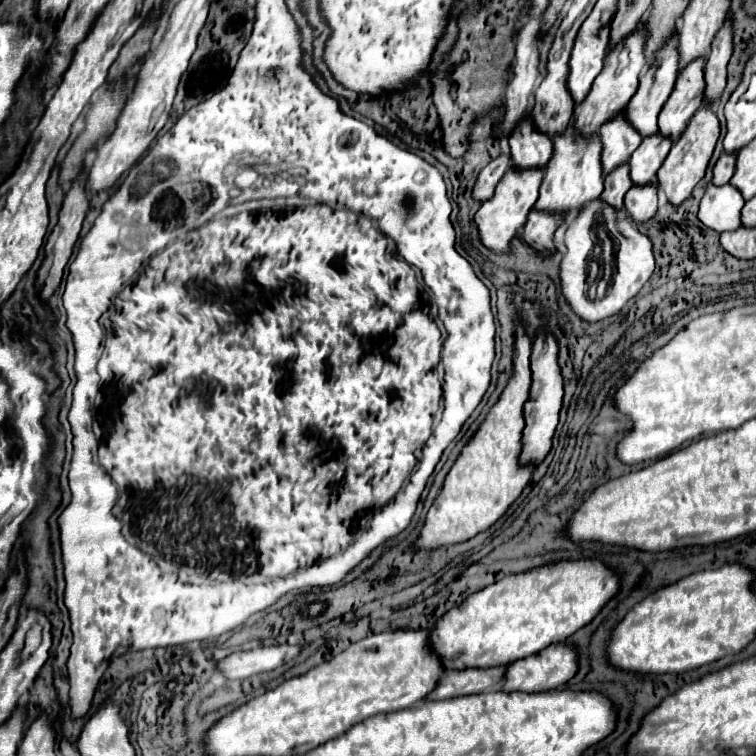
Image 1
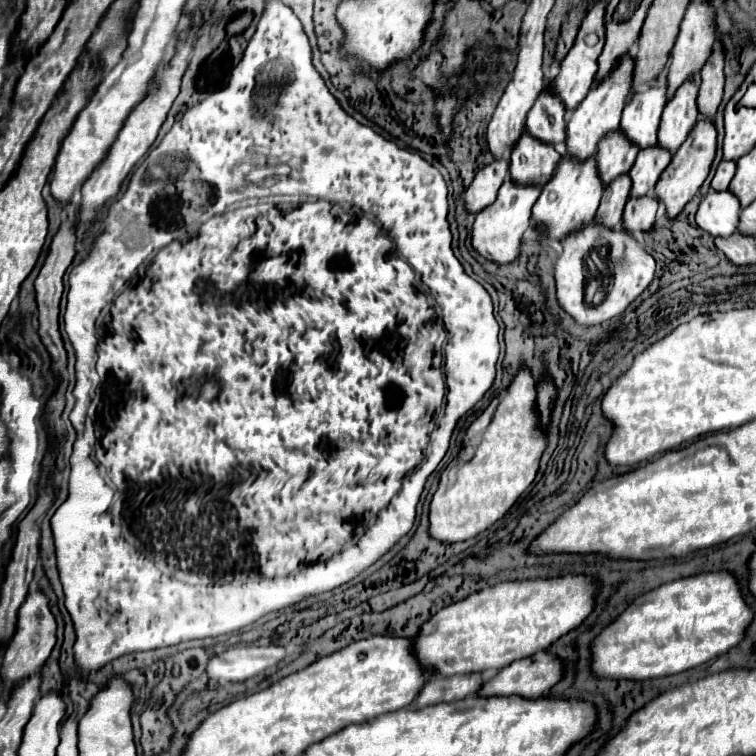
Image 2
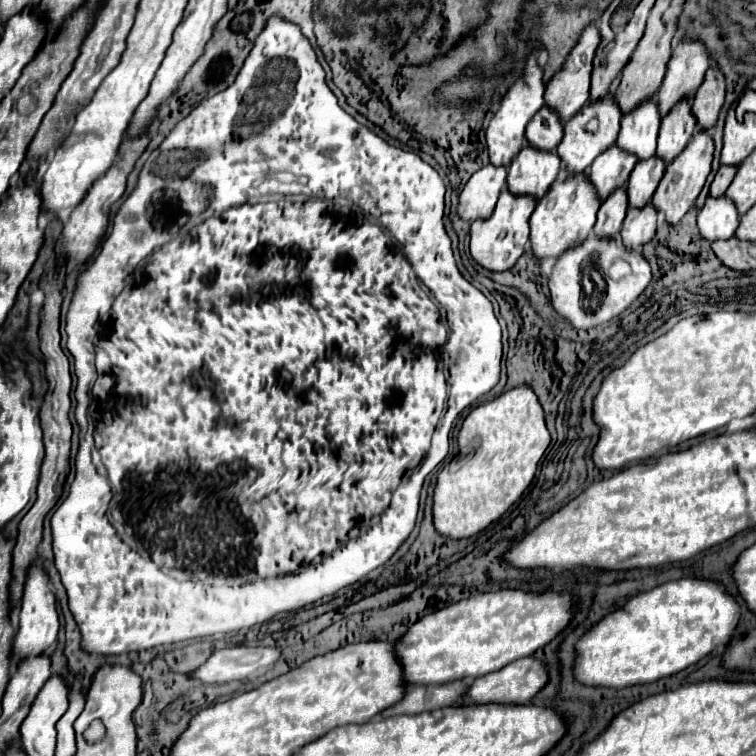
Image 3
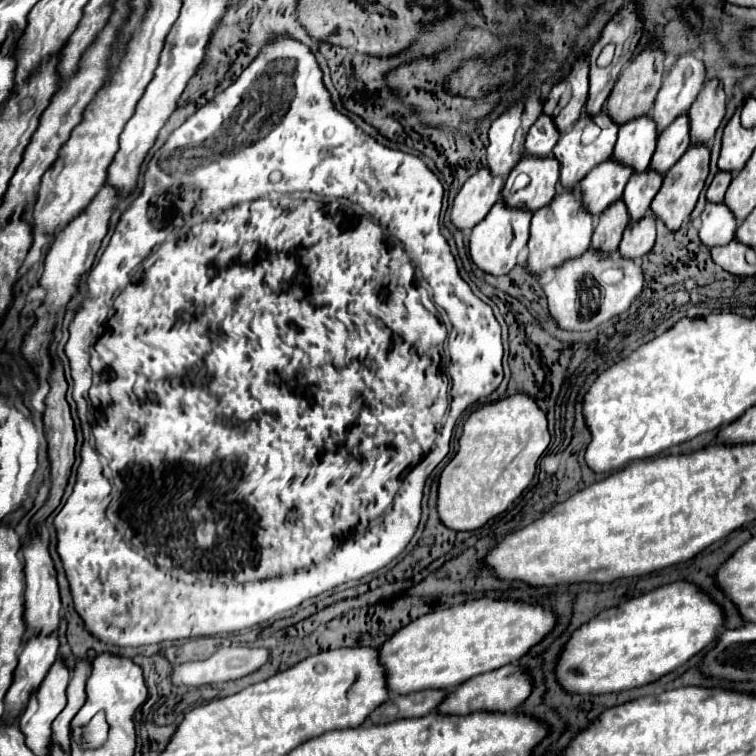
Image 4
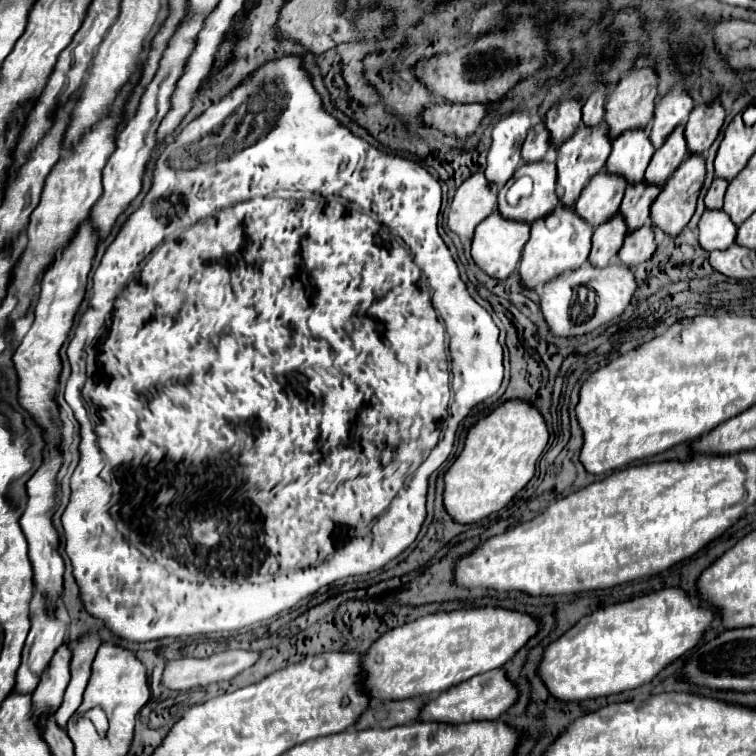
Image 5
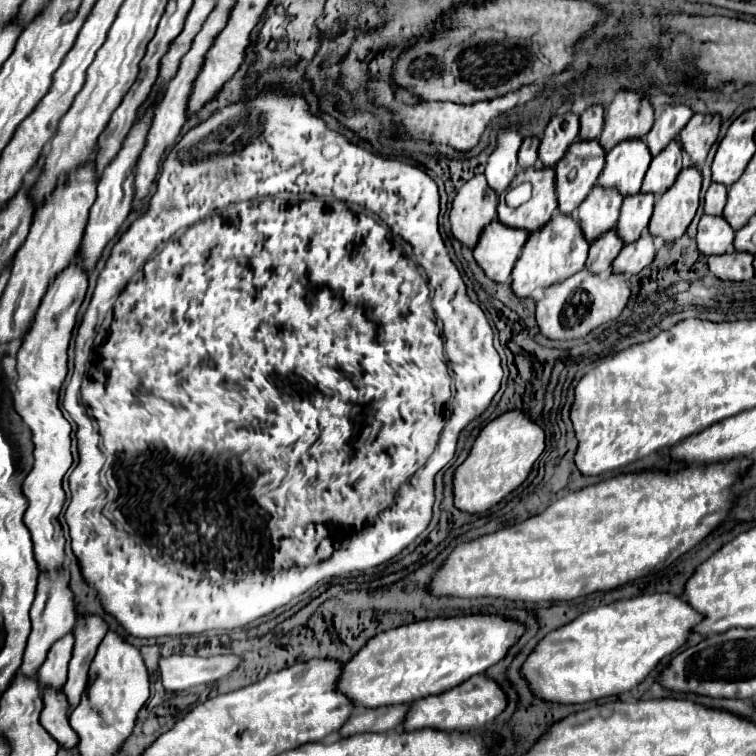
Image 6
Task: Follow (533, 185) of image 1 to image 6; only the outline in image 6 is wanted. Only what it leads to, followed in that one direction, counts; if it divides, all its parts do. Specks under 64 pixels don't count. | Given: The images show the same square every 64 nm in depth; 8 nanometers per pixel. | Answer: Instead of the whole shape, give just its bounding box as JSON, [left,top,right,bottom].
[472,220,530,282]

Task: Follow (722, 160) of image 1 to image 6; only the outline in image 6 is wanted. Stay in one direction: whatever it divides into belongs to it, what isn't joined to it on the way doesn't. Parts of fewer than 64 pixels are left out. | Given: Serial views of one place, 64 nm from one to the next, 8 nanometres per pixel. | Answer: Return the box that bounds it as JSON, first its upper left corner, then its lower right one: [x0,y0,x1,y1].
[704,182,726,214]

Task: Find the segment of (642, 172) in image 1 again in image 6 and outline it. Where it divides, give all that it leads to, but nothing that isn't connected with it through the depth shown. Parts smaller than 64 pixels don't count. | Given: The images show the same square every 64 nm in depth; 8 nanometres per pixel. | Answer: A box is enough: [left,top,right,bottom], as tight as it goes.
[618,192,656,244]

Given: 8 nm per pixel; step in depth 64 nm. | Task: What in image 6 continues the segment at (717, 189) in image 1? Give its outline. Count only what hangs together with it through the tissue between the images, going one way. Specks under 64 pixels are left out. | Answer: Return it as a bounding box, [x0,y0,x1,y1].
[696,214,734,256]

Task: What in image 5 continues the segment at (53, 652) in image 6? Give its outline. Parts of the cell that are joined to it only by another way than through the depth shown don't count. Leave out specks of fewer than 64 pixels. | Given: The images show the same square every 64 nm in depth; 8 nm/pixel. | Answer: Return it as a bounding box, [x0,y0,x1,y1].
[32,646,72,734]

